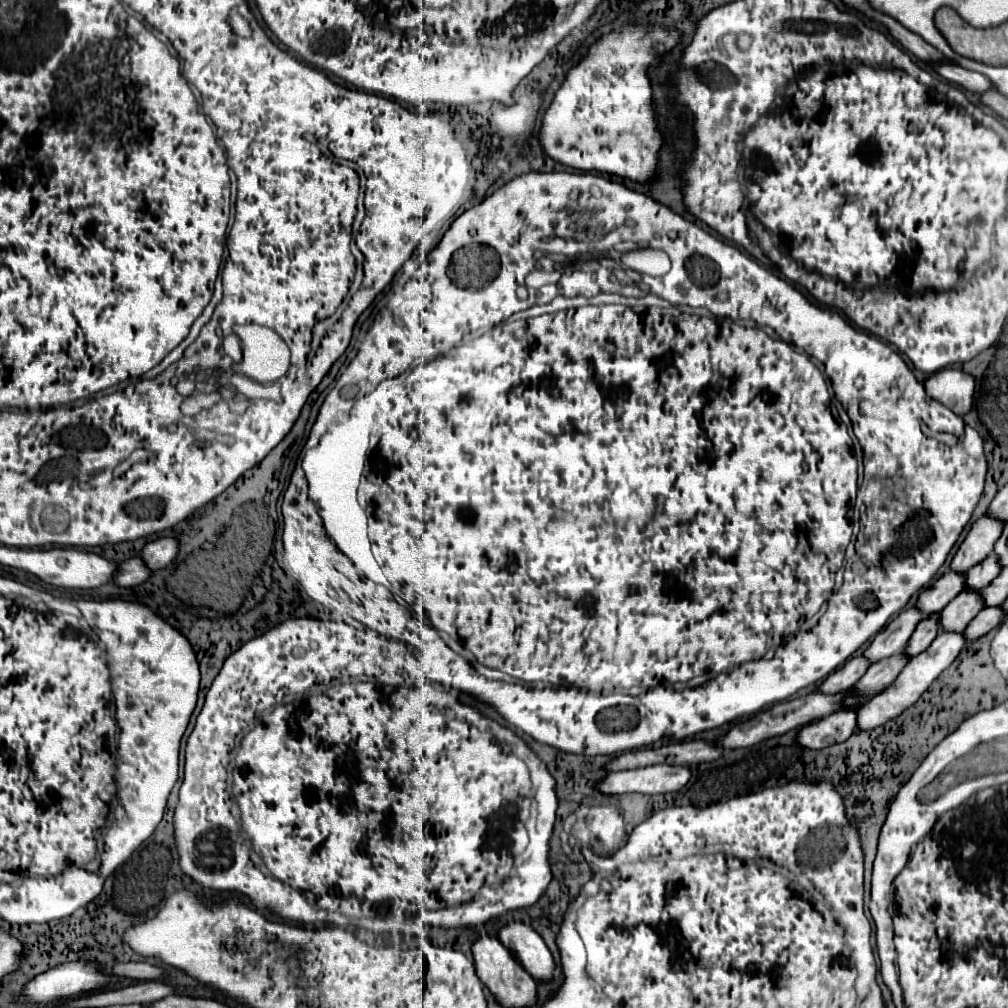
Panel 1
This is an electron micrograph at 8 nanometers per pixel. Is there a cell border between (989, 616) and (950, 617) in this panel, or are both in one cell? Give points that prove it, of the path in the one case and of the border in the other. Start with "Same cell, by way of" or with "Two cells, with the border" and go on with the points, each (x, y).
Two cells, with the border (964, 632), (968, 623), (984, 609), (984, 606)

